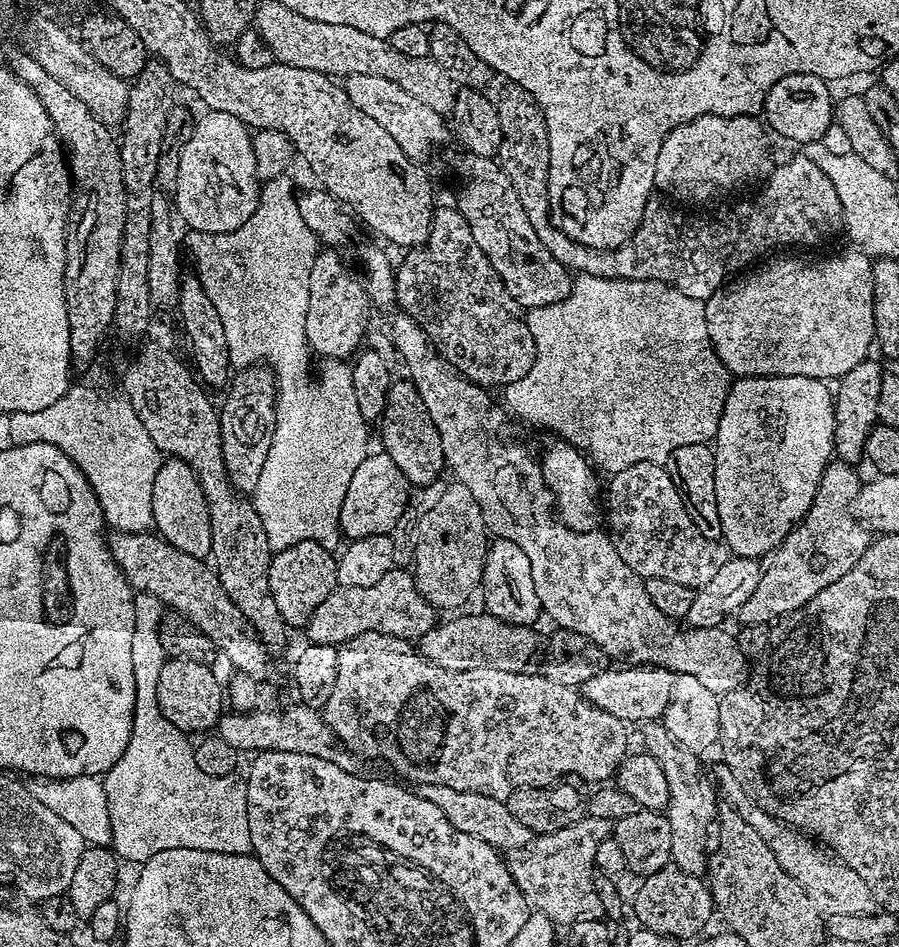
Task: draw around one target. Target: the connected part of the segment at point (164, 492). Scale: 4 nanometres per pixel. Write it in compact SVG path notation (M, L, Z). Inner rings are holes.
M168 458L157 467L152 478L152 524L167 544L172 544L190 556L204 558L211 553L208 509L204 503L200 481L186 462Z

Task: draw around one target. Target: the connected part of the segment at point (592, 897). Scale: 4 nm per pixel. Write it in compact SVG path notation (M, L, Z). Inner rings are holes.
M585 815L558 830L537 835L519 857L521 860L516 868L514 864L511 869L512 879L521 894L554 923L560 924L565 920L571 925L576 921L594 921L605 917L601 899L593 890L591 868L596 861L596 849L590 846L590 841L593 839L592 828L608 828L609 824L606 818Z

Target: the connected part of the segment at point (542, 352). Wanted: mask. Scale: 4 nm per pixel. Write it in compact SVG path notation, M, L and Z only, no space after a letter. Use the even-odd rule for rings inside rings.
M583 274L575 277L572 292L561 304L533 308L527 313L528 329L534 338L536 357L530 370L518 382L506 384L502 389L508 408L520 420L528 424L541 424L544 428L553 428L565 441L583 450L590 457L591 463L605 474L613 474L624 470L635 463L648 462L663 465L671 461L678 446L694 446L715 441L718 422L722 418L722 410L726 406L730 373L724 363L716 356L712 348L712 340L708 336L706 314L701 301L682 294L678 289L656 280L606 280L597 276Z

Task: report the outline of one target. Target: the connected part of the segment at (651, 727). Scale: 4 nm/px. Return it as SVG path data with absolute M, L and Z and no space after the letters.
M652 722L647 725L648 728L644 732L644 744L647 755L653 756L662 766L662 770L666 774L666 782L668 783L668 806L666 815L670 822L670 838L672 839L672 854L670 857L671 863L675 867L680 868L684 872L691 872L693 874L700 874L706 868L706 851L704 847L708 844L708 827L713 827L714 821L718 816L718 807L716 808L717 797L704 796L704 792L700 788L695 788L692 785L692 764L688 760L684 760L686 755L685 749L676 743L675 739L664 727L663 723Z

